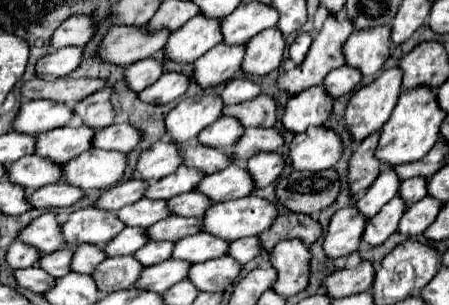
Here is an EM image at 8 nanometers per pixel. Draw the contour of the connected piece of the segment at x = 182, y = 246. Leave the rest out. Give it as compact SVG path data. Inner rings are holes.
M200 232L200 234L192 234L192 236L176 242L174 250L172 250L172 258L184 260L190 264L198 264L198 262L210 260L210 258L224 256L226 248L228 248L228 242Z

